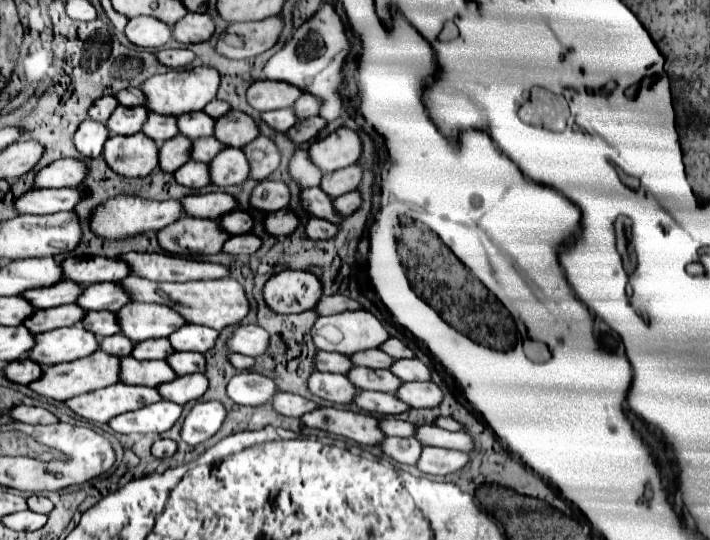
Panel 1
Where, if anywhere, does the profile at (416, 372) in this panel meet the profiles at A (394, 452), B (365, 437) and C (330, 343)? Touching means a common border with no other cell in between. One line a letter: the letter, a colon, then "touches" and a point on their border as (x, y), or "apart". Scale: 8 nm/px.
A: apart
B: apart
C: apart

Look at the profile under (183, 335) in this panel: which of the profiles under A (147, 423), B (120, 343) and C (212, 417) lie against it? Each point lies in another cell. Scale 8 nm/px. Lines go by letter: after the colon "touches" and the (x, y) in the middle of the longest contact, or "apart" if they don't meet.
A: apart
B: apart
C: apart

